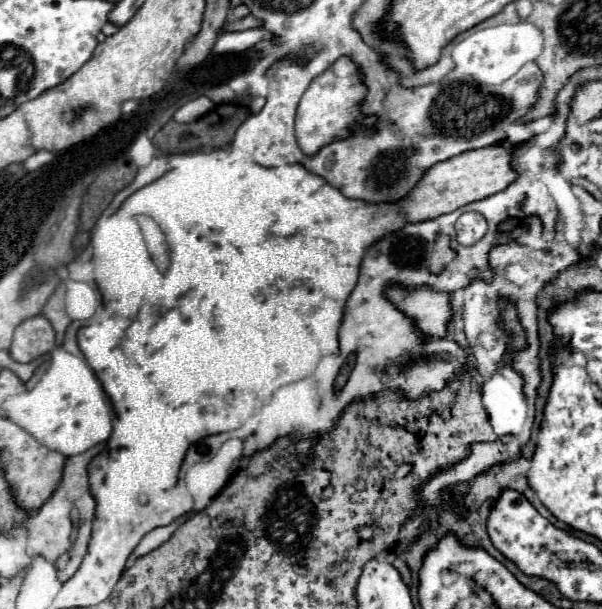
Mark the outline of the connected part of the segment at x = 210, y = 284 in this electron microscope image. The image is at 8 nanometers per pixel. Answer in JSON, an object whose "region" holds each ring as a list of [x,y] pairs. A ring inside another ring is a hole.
{"region":[[[489,145],[483,149],[473,149],[473,151],[465,151],[453,159],[447,159],[443,163],[433,165],[425,177],[419,181],[419,185],[411,191],[411,195],[395,205],[369,205],[363,201],[353,201],[353,199],[345,199],[339,189],[327,185],[319,175],[309,173],[305,167],[301,165],[279,165],[279,167],[261,167],[257,163],[247,163],[247,161],[231,161],[231,155],[227,151],[213,151],[209,155],[197,153],[191,155],[191,165],[183,165],[177,169],[167,171],[161,179],[153,181],[151,185],[145,185],[143,189],[135,191],[125,203],[117,203],[117,217],[115,219],[107,219],[107,221],[119,221],[119,229],[108,230],[108,240],[101,243],[93,243],[93,247],[97,249],[97,257],[95,257],[95,281],[99,285],[99,291],[103,295],[105,307],[103,307],[103,321],[99,321],[97,325],[97,317],[95,321],[81,329],[77,339],[79,339],[79,347],[87,359],[87,363],[91,365],[91,369],[95,371],[97,379],[101,381],[105,393],[109,395],[113,409],[115,409],[115,423],[113,423],[113,433],[107,441],[109,445],[109,459],[103,465],[103,475],[105,475],[105,489],[115,489],[117,495],[121,489],[127,489],[137,495],[143,495],[145,487],[173,487],[177,483],[177,475],[179,475],[179,467],[181,461],[189,449],[189,445],[193,445],[195,441],[209,437],[209,435],[217,435],[223,431],[235,431],[237,427],[241,427],[251,415],[255,415],[269,399],[271,395],[289,383],[295,383],[303,377],[309,377],[319,359],[331,353],[339,351],[339,325],[343,321],[343,309],[347,303],[347,297],[351,295],[351,289],[355,289],[357,285],[357,275],[359,275],[359,265],[363,259],[365,249],[375,243],[377,239],[381,239],[383,235],[403,227],[405,221],[425,221],[425,219],[433,219],[439,217],[443,213],[451,213],[467,203],[485,199],[489,195],[495,195],[503,189],[507,189],[515,179],[517,179],[517,171],[513,167],[513,153],[515,153],[517,145]],[[127,207],[127,211],[131,211],[131,207],[139,207],[139,213],[143,213],[143,209],[147,209],[147,215],[153,217],[153,221],[161,227],[161,231],[165,233],[165,243],[167,243],[167,251],[169,251],[169,265],[165,271],[161,271],[155,261],[149,255],[149,249],[145,245],[143,233],[139,229],[137,219],[131,221],[131,229],[127,229],[127,221],[125,221],[125,213],[121,213],[119,209]],[[119,235],[133,235],[131,241],[119,240]],[[153,305],[161,305],[161,313],[159,315],[151,315],[151,307]]]}

